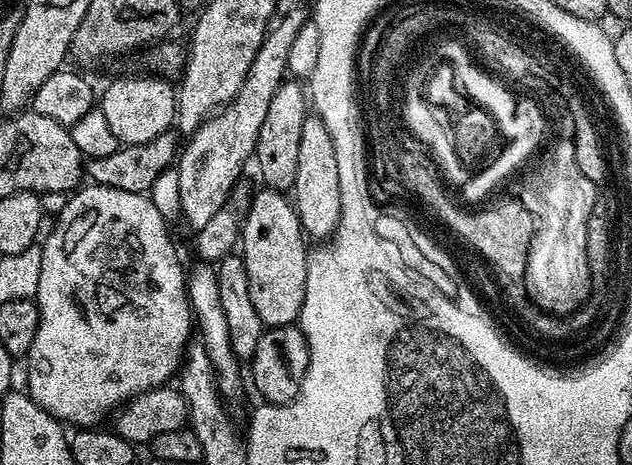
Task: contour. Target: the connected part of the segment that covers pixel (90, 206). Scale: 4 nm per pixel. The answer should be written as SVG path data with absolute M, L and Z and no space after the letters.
M91 183L90 188L87 186L82 186L77 189L67 199L66 205L62 212L57 213L56 220L58 220L58 225L50 232L50 237L44 240L44 263L42 269L40 270L40 286L38 287L38 295L36 297L36 303L38 306L38 313L40 314L40 326L36 326L36 338L32 338L32 346L28 351L26 351L24 357L24 363L26 363L26 384L25 387L28 389L29 396L31 399L35 400L44 411L52 415L58 421L61 421L63 425L77 426L78 428L93 428L95 426L101 425L102 420L106 415L109 417L111 414L117 413L118 409L122 407L123 404L127 404L133 396L139 396L141 392L147 392L153 388L161 388L163 386L169 385L171 381L175 379L176 373L181 369L182 361L186 355L186 349L191 343L192 337L190 337L190 332L192 336L192 313L190 300L186 292L186 282L187 282L187 269L183 266L180 261L178 261L178 252L174 249L174 240L170 237L170 232L168 229L168 221L166 221L160 214L160 211L156 210L156 206L150 200L149 195L143 194L141 192L129 192L128 190L120 190L119 188L105 188L96 183Z

